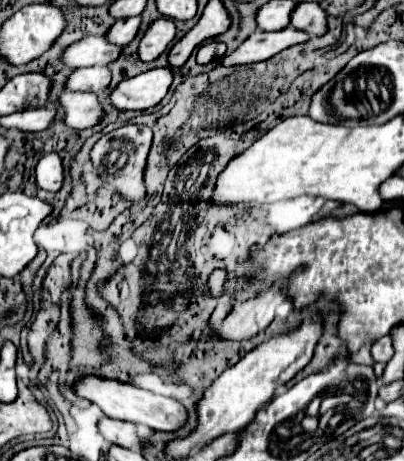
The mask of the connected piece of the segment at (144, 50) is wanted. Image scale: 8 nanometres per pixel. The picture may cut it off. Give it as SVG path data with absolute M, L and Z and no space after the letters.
M160 17L160 19L152 21L138 43L140 59L142 61L154 61L160 53L166 51L166 47L174 39L174 35L176 35L176 27L174 27L172 19Z

